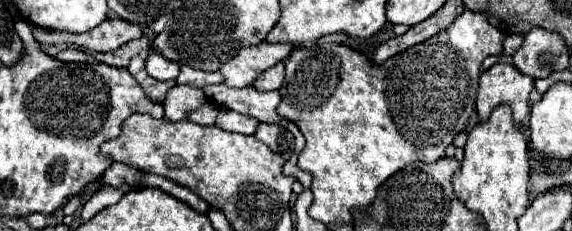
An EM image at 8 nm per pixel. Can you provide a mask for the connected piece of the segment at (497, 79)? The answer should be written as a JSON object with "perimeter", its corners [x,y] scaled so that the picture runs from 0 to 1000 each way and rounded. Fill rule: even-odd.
{"perimeter":[[[869,273],[844,307],[834,394],[834,498],[837,524],[851,524],[858,481],[872,455],[890,455],[897,515],[911,567],[921,576],[925,524],[925,403],[932,394],[932,342],[911,325],[893,273]]]}

